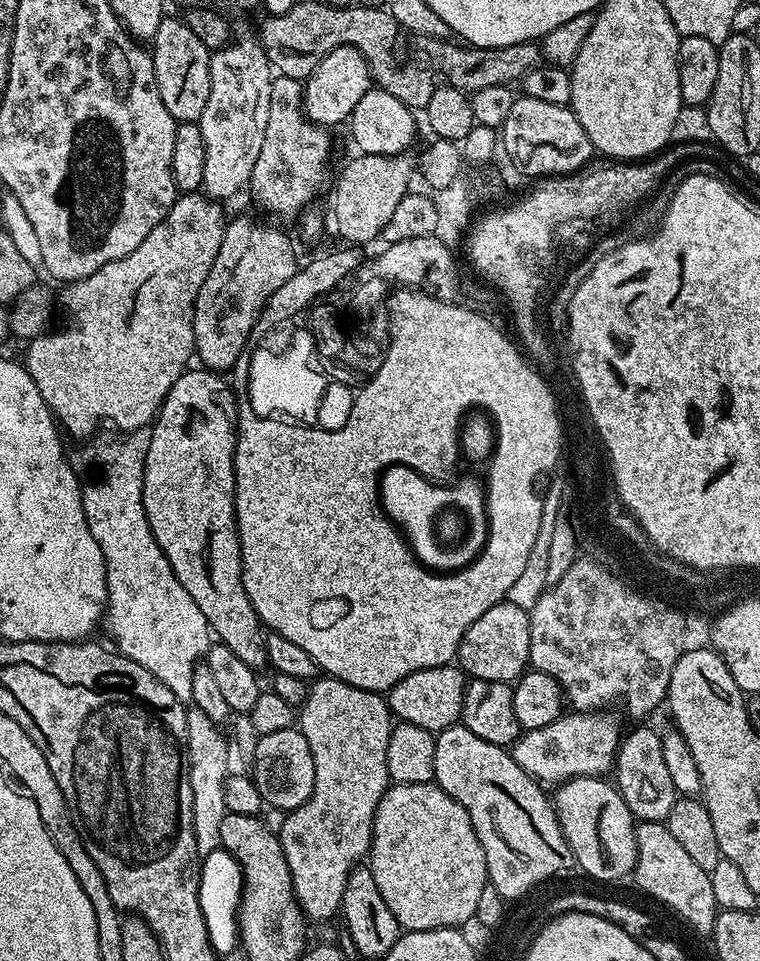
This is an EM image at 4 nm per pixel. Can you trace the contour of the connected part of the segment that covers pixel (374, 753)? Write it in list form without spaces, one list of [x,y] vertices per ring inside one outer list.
[[[327,674],[308,684],[308,697],[298,708],[298,731],[306,738],[314,758],[314,790],[305,804],[285,815],[288,817],[278,827],[278,835],[296,901],[309,921],[328,920],[340,912],[348,875],[372,851],[374,814],[382,794],[390,786],[386,746],[393,727],[394,717],[381,693],[355,688]]]

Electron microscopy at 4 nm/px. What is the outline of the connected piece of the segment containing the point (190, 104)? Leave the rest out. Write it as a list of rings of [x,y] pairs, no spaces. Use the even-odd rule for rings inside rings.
[[[165,15],[150,41],[154,62],[154,78],[158,82],[158,94],[162,94],[162,106],[170,110],[178,122],[199,121],[206,110],[206,98],[210,98],[210,62],[212,52],[194,34],[194,30],[179,15]]]

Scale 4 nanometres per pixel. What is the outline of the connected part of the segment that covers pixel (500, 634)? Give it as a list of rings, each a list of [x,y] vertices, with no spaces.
[[[507,602],[490,606],[460,643],[458,664],[472,680],[512,684],[524,675],[530,661],[530,618],[525,609]]]

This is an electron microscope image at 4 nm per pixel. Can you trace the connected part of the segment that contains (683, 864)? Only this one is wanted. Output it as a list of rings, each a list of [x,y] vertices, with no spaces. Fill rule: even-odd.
[[[646,820],[636,826],[636,871],[634,881],[648,896],[677,912],[692,928],[704,934],[711,933],[716,925],[718,909],[714,889],[710,887],[708,872],[686,854],[686,849],[670,834],[667,823]]]

